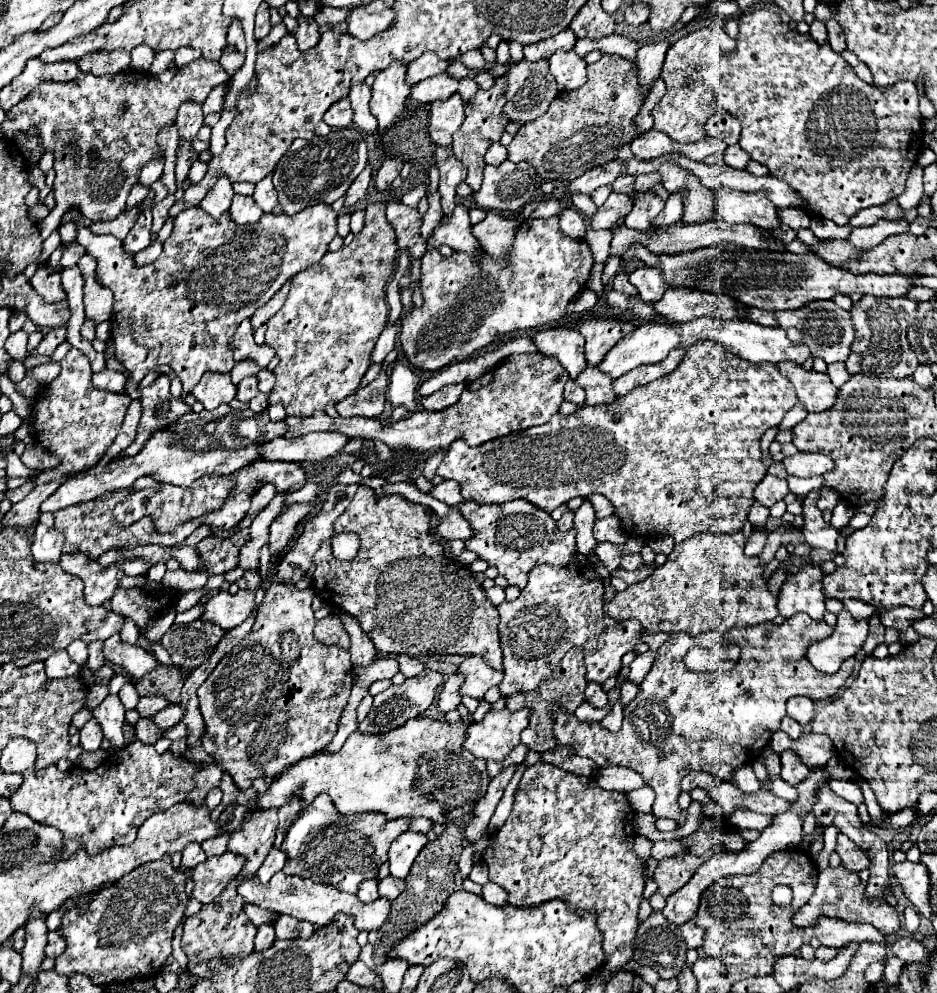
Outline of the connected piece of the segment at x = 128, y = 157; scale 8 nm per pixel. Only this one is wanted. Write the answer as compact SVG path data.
M200 58L180 68L176 82L172 80L170 84L162 84L150 72L144 74L138 70L124 70L108 76L82 72L72 82L40 84L32 96L20 100L12 112L6 112L4 138L12 140L16 132L36 128L44 150L54 154L56 180L52 192L56 208L40 222L42 234L52 234L70 206L78 206L92 222L114 220L124 210L140 170L154 156L164 156L156 136L162 128L174 124L178 106L184 102L202 104L208 92L226 80L228 74L218 62Z

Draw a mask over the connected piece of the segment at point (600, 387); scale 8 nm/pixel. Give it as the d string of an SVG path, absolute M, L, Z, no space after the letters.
M586 366L576 382L586 390L586 404L610 404L616 398L612 392L612 378L604 376L604 372L594 366Z

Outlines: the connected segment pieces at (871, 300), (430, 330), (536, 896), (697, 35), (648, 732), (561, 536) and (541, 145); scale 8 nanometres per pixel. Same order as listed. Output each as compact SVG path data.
M862 296L862 300L850 308L850 314L852 324L856 328L856 340L852 342L852 352L846 360L848 374L894 376L894 378L914 374L918 358L908 342L908 328L916 320L916 302L908 300L906 296L900 298Z
M558 216L528 218L518 226L510 266L498 264L490 256L486 256L482 264L476 264L464 252L454 254L452 252L454 250L448 246L440 246L438 250L428 248L428 252L422 256L422 280L420 280L424 306L412 308L408 314L402 316L402 330L400 330L402 348L410 364L422 370L438 370L452 362L466 360L476 350L496 342L502 334L514 330L540 328L560 320L566 314L566 308L572 302L572 298L586 286L590 268L594 264L590 246L584 240L574 240L560 232Z
M540 762L540 764L534 764L534 766L526 768L526 772L524 772L524 776L522 776L522 780L520 780L520 784L516 788L514 806L512 806L512 812L510 812L506 824L490 836L490 844L484 850L484 854L482 854L482 860L488 866L490 880L500 884L508 892L508 902L510 904L514 904L514 906L540 906L540 904L544 904L548 900L566 900L568 908L572 908L572 910L592 910L592 912L596 912L596 922L598 922L598 928L600 928L602 938L604 938L604 966L608 970L614 970L614 974L622 972L624 966L628 964L628 960L632 958L632 940L634 940L636 930L638 930L638 904L640 904L642 892L644 892L642 860L632 852L632 844L634 844L634 838L636 838L634 814L636 812L628 804L626 794L608 792L608 790L600 788L594 778L576 776L576 774L566 772L566 770L562 770L558 766L552 766L548 762Z
M712 26L694 30L686 36L682 36L678 42L674 42L664 58L662 66L662 80L666 84L664 98L654 106L652 118L654 118L654 130L668 134L676 142L698 142L706 136L706 122L708 118L720 108L716 104L714 92L722 90L724 76L728 74L727 53L720 50L720 32Z
M802 612L796 614L796 616L792 616L792 618L788 618L788 620L786 620L784 624L780 624L780 626L776 626L774 622L766 622L766 624L756 624L756 626L744 628L744 630L742 630L742 654L740 654L740 660L738 660L736 666L734 666L732 670L728 670L728 672L690 672L690 670L686 668L686 664L684 664L684 656L686 656L686 652L688 652L692 646L700 646L700 638L706 638L708 632L706 632L706 634L700 634L700 636L688 636L688 634L684 634L684 632L672 632L670 638L658 648L656 660L654 660L650 672L646 674L646 678L642 680L638 696L624 708L624 720L622 720L622 728L620 728L618 732L608 732L608 730L604 730L598 722L578 722L576 716L570 716L570 714L566 714L566 712L556 712L554 736L558 738L558 744L560 744L560 746L566 746L566 744L568 744L568 746L574 748L574 752L576 752L578 756L592 758L592 760L598 764L598 768L606 768L606 766L626 766L626 768L632 768L632 770L640 772L640 774L644 776L644 780L648 782L648 786L652 786L654 792L656 792L656 800L654 800L654 806L652 806L652 814L654 814L654 816L664 816L664 818L674 818L674 820L678 822L678 826L682 826L682 822L684 822L684 818L686 818L686 810L682 812L682 810L678 808L678 794L680 794L680 780L682 780L688 772L692 772L692 770L702 770L702 772L710 772L710 774L716 774L716 776L720 774L720 780L730 780L730 778L732 778L732 772L734 772L740 764L750 764L750 762L754 762L756 756L762 754L760 748L764 748L764 746L770 742L770 736L780 728L780 720L784 718L788 698L792 698L792 696L810 696L814 688L832 688L832 686L834 686L834 678L832 678L832 676L826 676L826 674L816 672L816 670L804 660L804 652L806 652L806 648L808 648L808 644L814 642L814 640L820 640L820 638L826 638L826 636L830 636L832 632L834 632L832 626L828 626L824 620L812 620L808 614L802 614Z
M464 500L460 504L460 512L474 532L474 536L464 542L466 548L476 552L478 558L486 560L490 566L498 568L498 574L508 580L508 586L522 590L526 586L528 572L536 564L546 562L550 566L566 566L576 554L576 528L560 532L556 528L556 520L534 504L528 504L528 500L512 500L510 504L492 506L480 506Z
M604 54L598 62L588 64L588 80L584 86L570 90L570 92L560 92L556 100L548 106L548 112L536 118L532 124L524 124L514 140L508 146L508 160L510 162L530 162L538 176L544 180L574 180L576 176L584 174L588 168L606 164L608 160L616 160L616 152L624 146L630 144L636 138L636 124L634 118L644 106L644 98L650 96L650 90L642 88L638 84L638 68L634 62L622 56L608 56Z

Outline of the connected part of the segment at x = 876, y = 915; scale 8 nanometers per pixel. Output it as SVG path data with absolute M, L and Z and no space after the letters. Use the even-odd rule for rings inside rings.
M826 868L824 872L818 874L816 894L793 916L792 922L795 926L804 928L813 925L819 916L824 915L844 918L844 920L856 920L856 922L868 922L886 936L894 934L900 928L898 912L894 910L894 906L888 906L882 900L872 900L872 902L866 900L864 888L866 888L866 884L858 878L858 874L848 872L844 868L836 868L836 870ZM838 872L844 872L844 874L838 874Z

